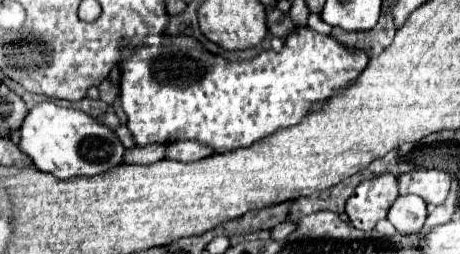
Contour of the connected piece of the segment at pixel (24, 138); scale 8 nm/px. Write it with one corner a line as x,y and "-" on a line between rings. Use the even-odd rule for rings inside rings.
41,102
29,110
19,132
19,148
33,160
35,168
49,172
59,180
69,180
75,176
95,176
123,164
125,146
119,142
115,132
75,108

